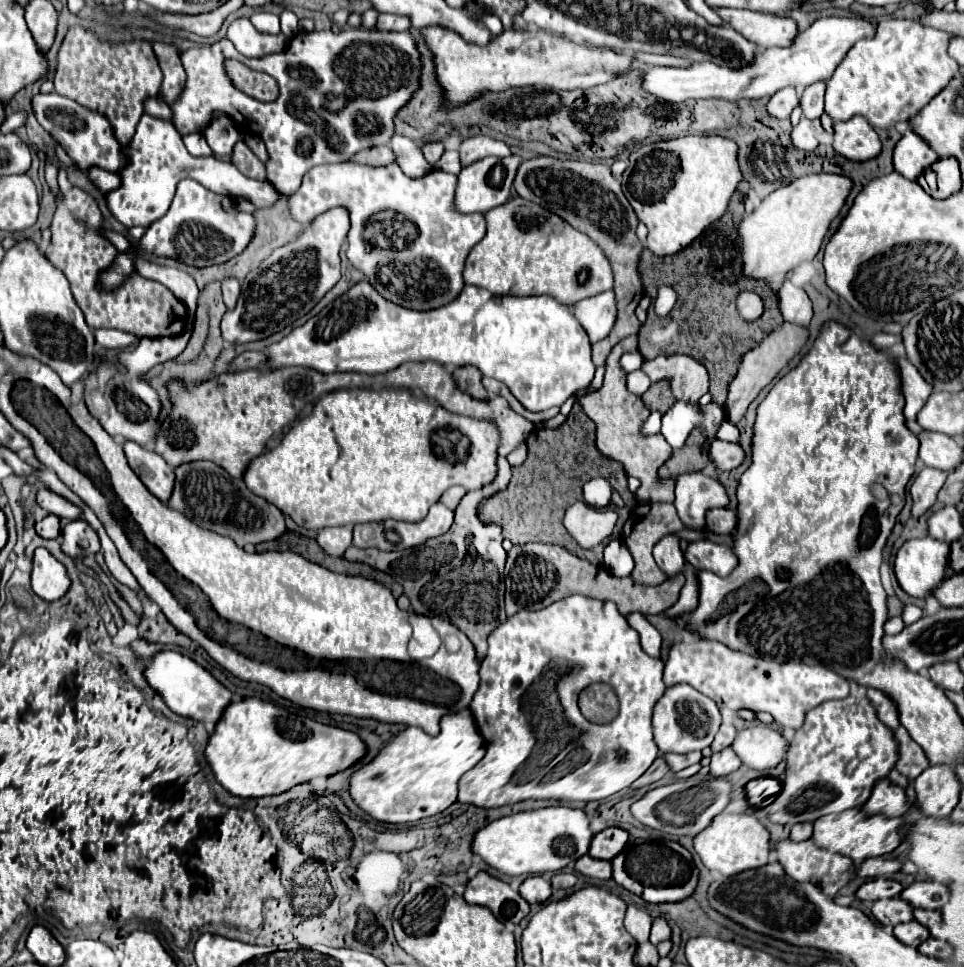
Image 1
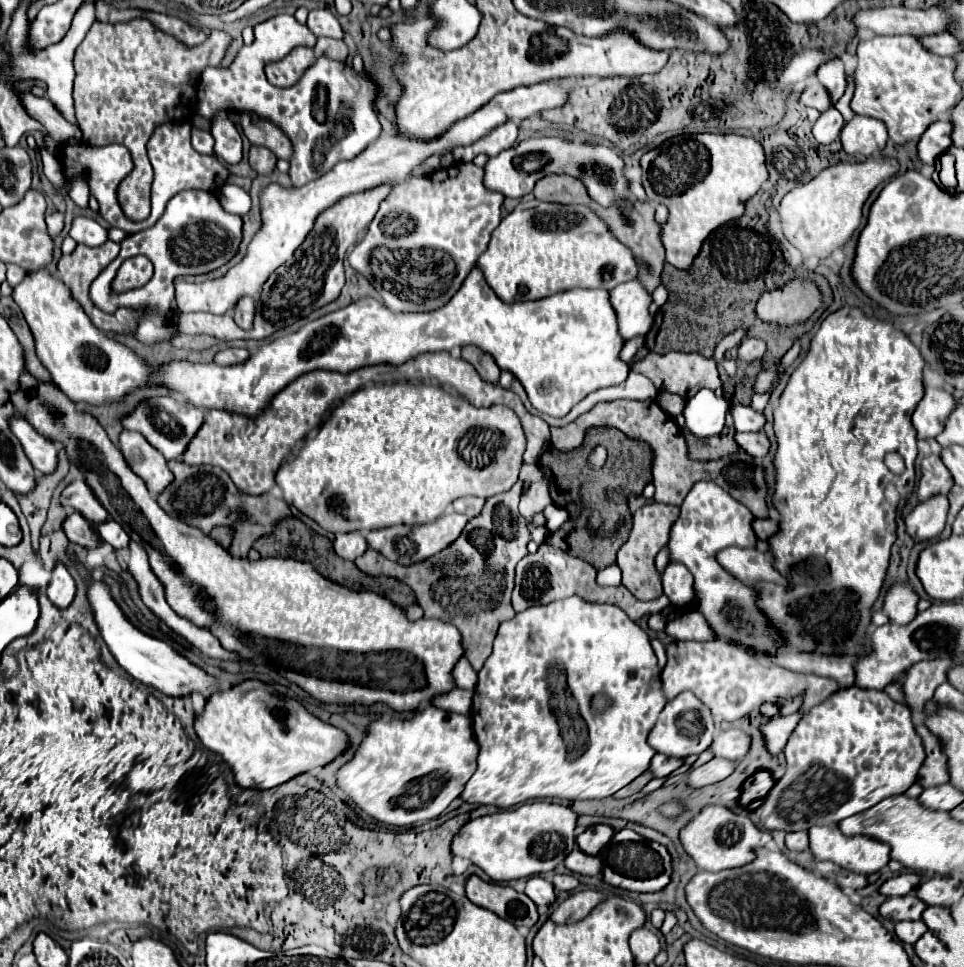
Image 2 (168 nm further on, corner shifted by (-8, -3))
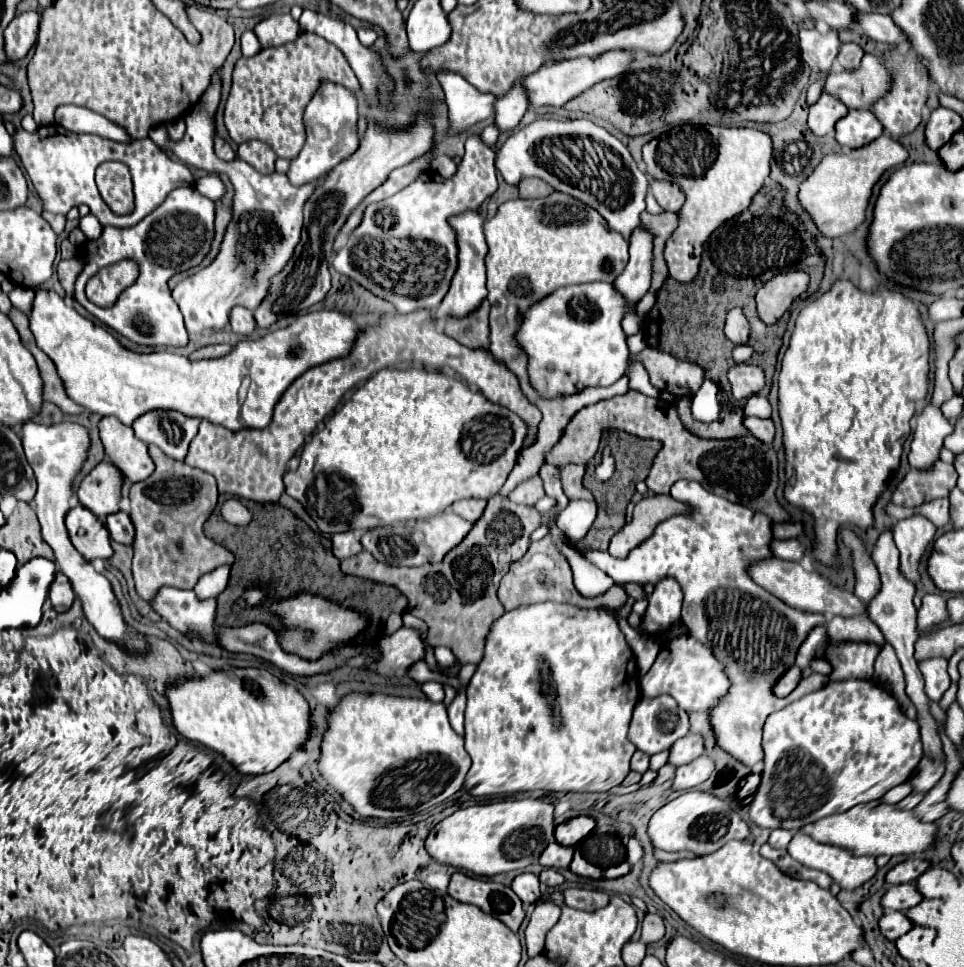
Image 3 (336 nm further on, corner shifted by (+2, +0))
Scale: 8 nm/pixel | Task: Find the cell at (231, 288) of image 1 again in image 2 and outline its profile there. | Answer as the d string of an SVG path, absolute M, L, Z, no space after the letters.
M242 296L242 300L238 300L238 304L234 306L234 312L232 312L236 324L240 328L252 328L252 318L254 318L254 298L250 296Z

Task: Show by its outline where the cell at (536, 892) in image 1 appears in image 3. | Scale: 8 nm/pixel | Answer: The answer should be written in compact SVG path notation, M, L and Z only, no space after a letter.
M520 873L512 881L512 891L524 901L524 903L536 903L540 899L538 889L538 877L534 873Z

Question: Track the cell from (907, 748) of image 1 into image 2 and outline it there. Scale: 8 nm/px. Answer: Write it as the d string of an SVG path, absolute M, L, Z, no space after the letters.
M923 724L916 725L916 731L922 739L926 753L924 764L918 772L918 784L922 788L930 788L934 784L948 782L946 756L942 752L942 743Z

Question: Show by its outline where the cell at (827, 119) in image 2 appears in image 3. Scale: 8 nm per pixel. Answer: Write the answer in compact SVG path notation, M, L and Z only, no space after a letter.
M822 93L820 99L810 105L810 117L808 127L814 135L832 135L834 125L838 119L842 119L848 113L848 107L830 93Z

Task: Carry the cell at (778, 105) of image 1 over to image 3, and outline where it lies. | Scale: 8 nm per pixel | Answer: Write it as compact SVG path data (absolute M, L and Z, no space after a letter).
M864 53L858 69L830 73L824 83L824 91L840 97L848 109L870 109L890 89L892 73L872 53Z

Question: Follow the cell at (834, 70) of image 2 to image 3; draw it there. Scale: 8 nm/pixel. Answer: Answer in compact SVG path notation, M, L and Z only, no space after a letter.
M800 29L800 49L812 69L828 71L840 49L838 31L830 29L828 33L820 33L816 29Z

